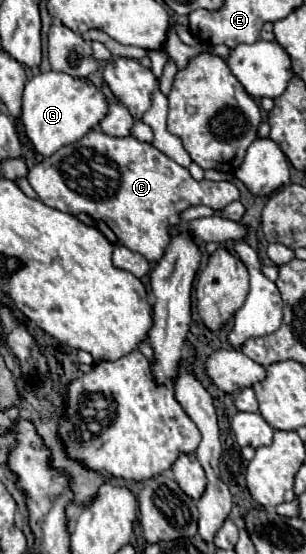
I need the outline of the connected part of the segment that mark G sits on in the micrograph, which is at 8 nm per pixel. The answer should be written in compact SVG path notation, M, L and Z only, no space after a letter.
M39 73L27 81L21 105L21 123L27 141L41 157L51 157L57 149L79 141L87 131L97 129L107 113L107 101L101 91L89 81L67 73Z

